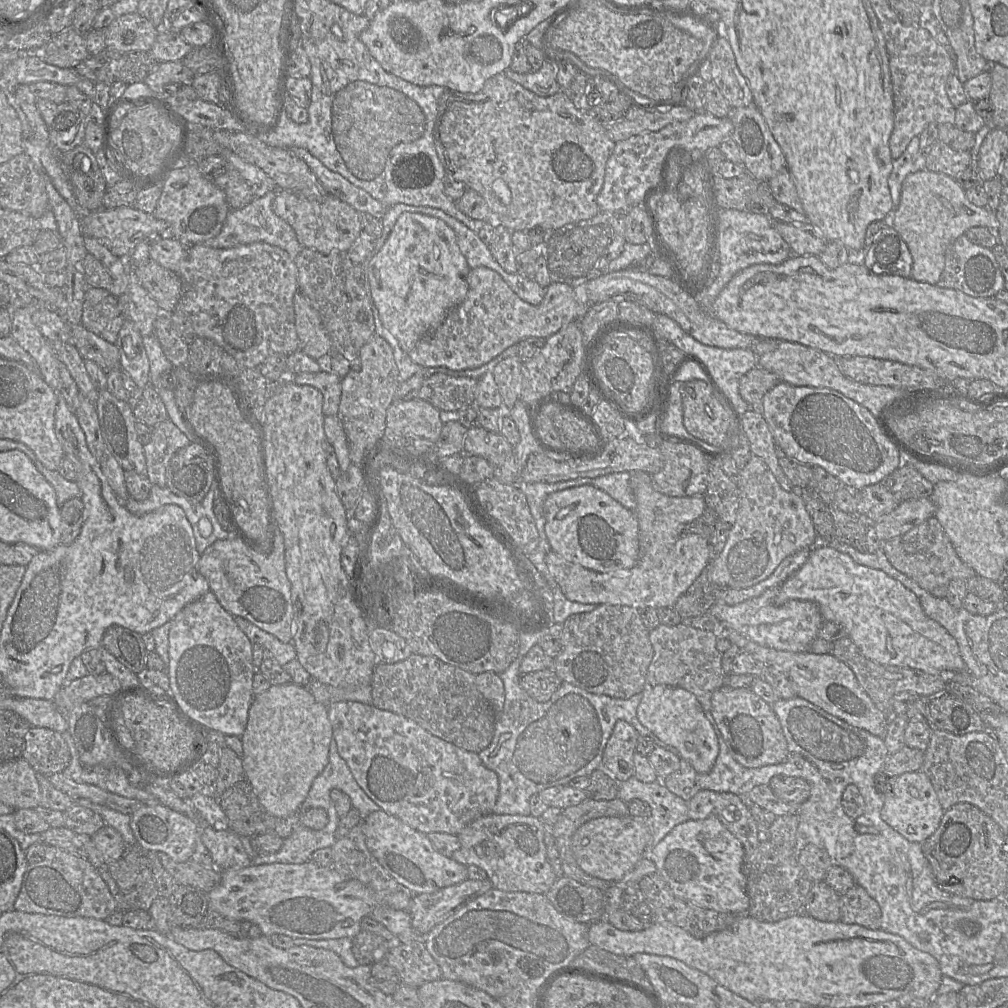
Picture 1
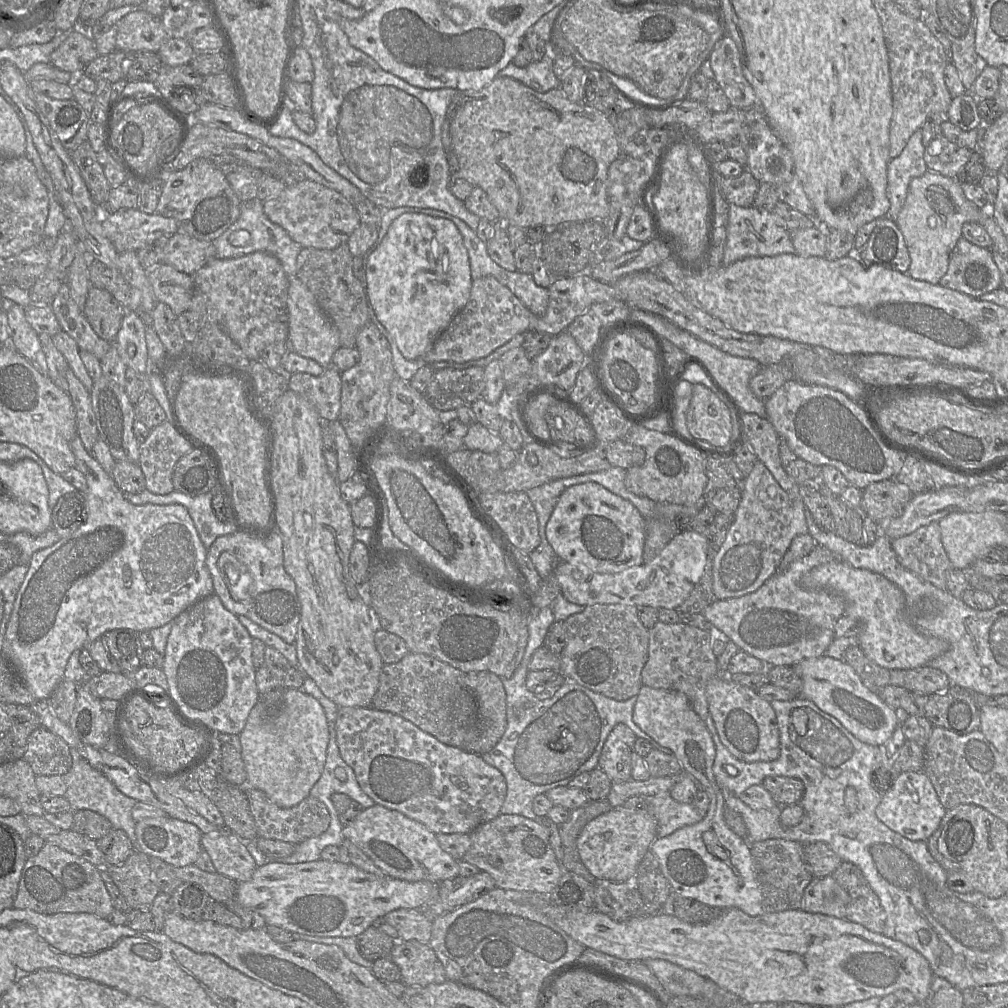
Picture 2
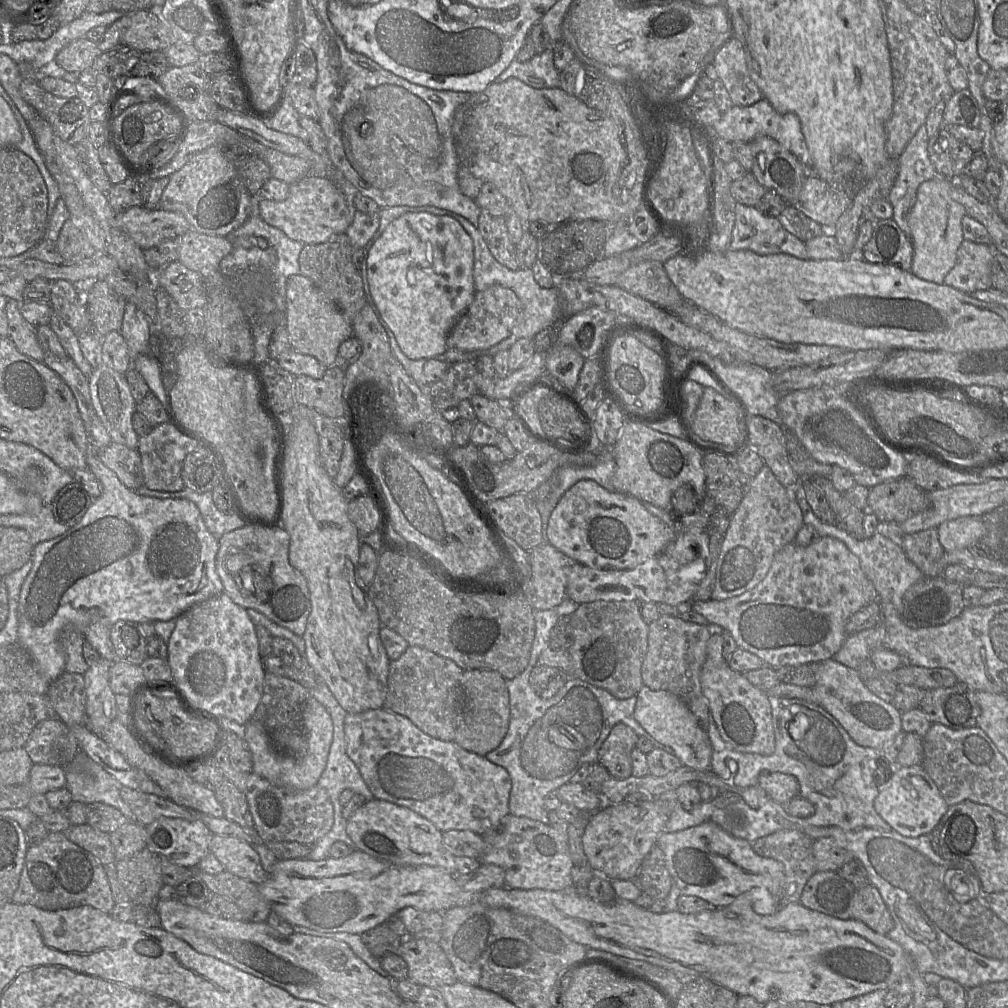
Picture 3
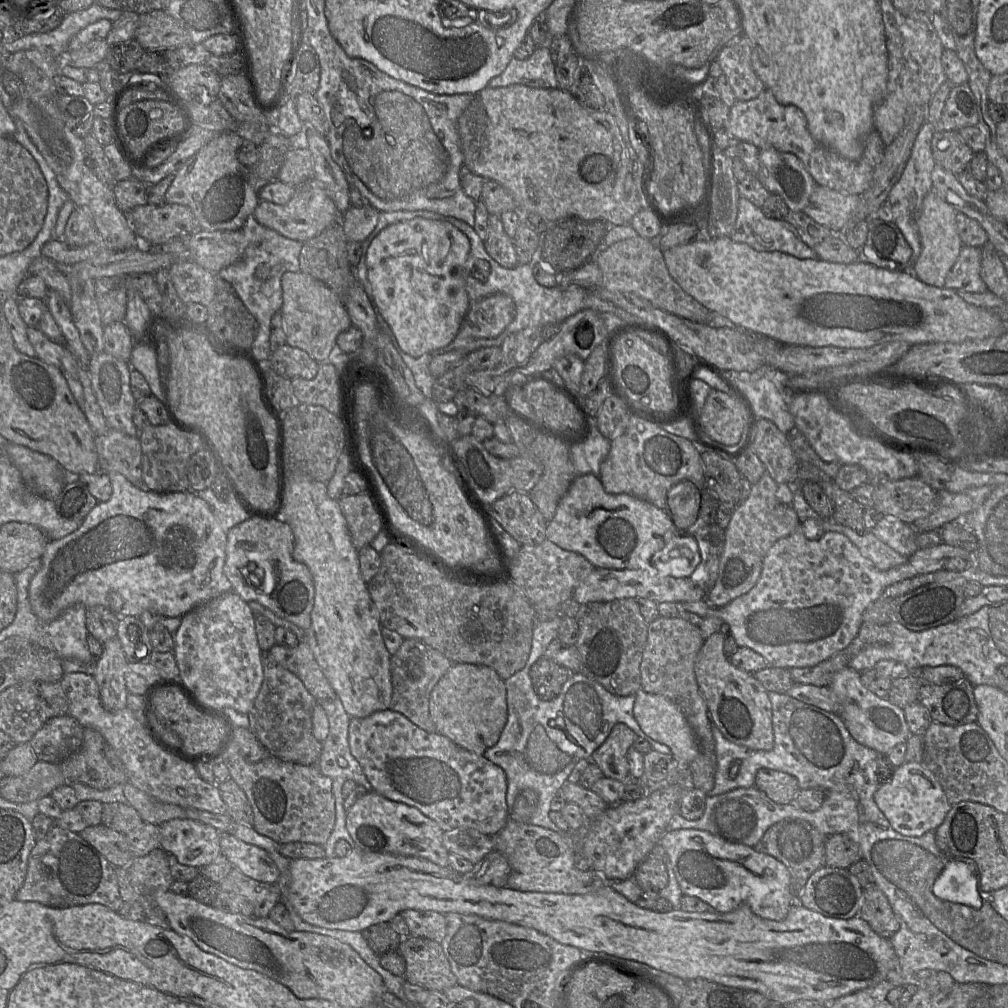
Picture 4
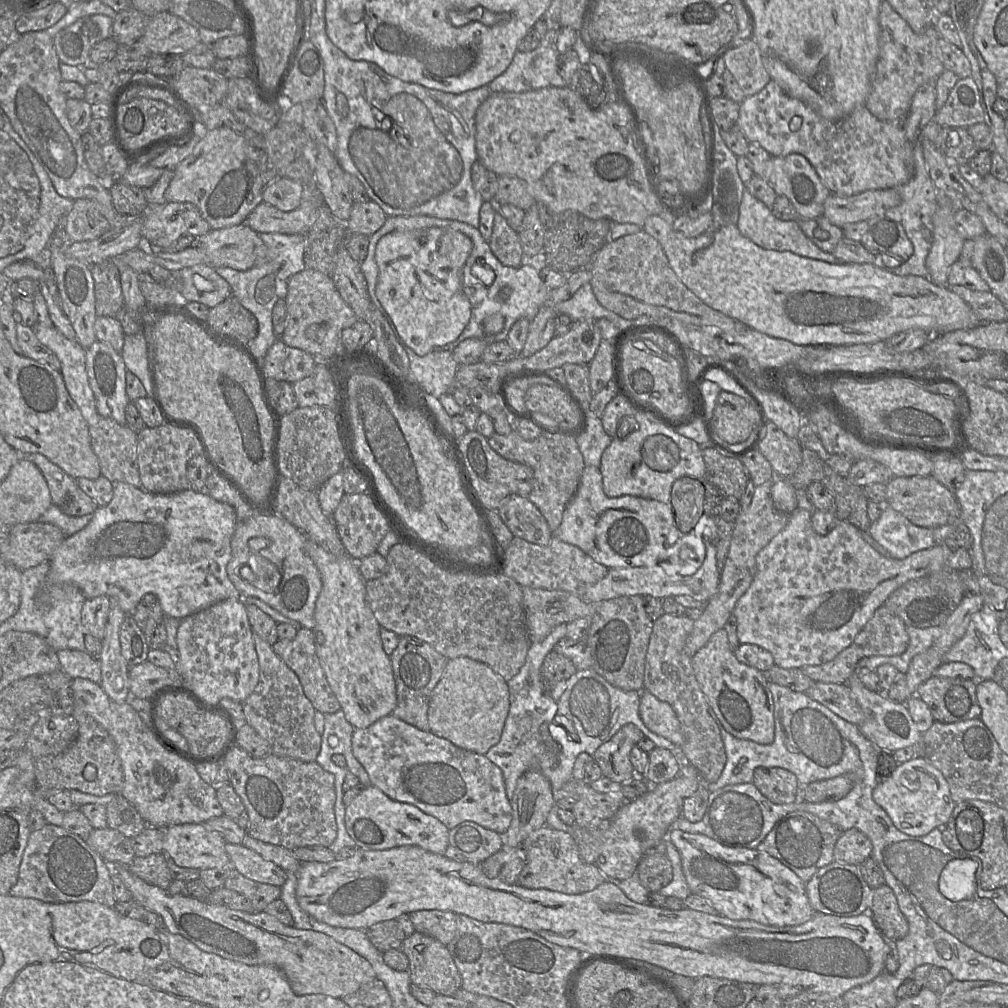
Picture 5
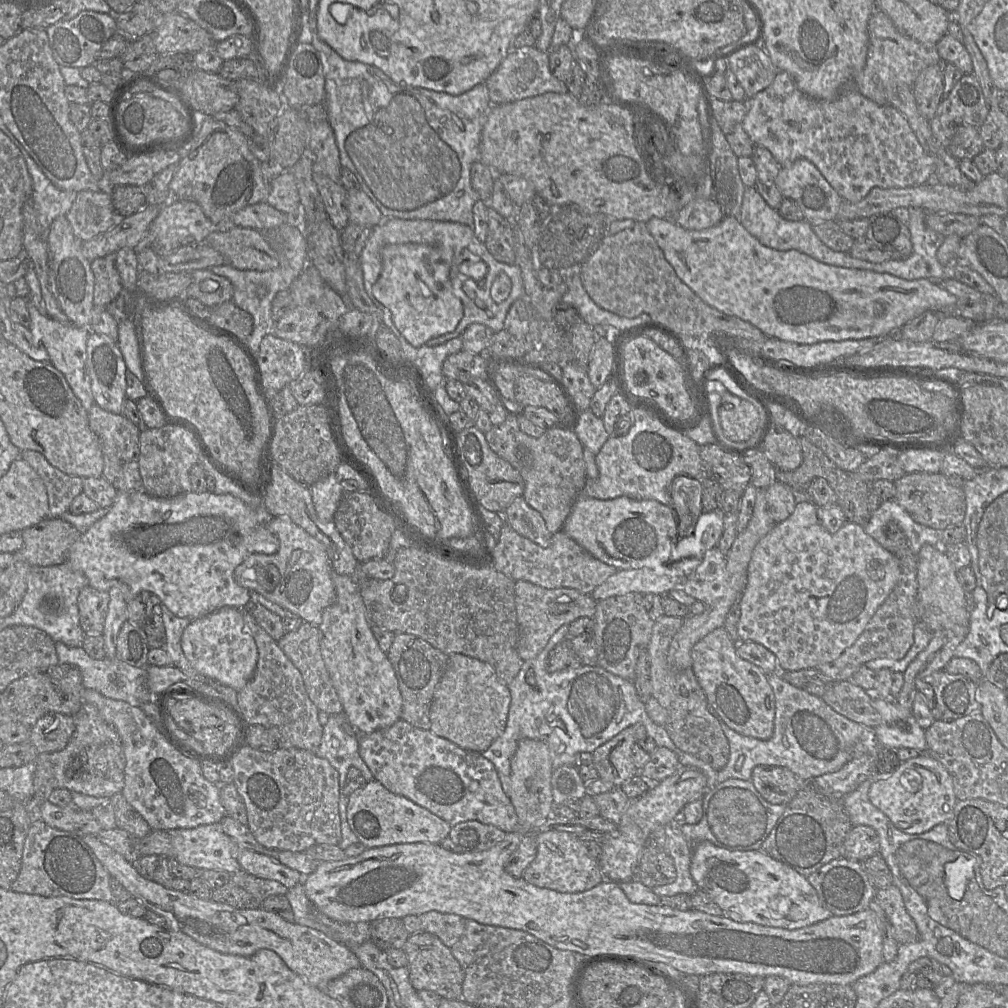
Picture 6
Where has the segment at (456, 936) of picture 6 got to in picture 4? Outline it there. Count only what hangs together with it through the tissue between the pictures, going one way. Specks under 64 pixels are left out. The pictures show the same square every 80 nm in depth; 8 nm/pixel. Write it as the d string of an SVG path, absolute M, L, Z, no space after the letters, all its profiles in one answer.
M404 910L399 913L406 921L410 935L440 943L446 936L445 915L437 911Z

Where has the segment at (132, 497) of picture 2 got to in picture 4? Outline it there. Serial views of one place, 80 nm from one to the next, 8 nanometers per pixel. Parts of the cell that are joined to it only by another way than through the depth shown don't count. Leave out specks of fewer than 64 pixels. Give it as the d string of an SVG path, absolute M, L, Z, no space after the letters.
M210 488L194 491L194 493L210 506L225 532L247 520L246 512L230 493L222 498L217 497Z

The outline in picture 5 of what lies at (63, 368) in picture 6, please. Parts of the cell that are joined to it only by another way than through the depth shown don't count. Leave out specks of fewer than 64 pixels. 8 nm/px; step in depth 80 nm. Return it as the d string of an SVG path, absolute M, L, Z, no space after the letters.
M36 323L32 330L37 339L59 359L65 387L88 425L95 424L100 414L86 371L86 349L77 340L66 338L55 327L49 328Z

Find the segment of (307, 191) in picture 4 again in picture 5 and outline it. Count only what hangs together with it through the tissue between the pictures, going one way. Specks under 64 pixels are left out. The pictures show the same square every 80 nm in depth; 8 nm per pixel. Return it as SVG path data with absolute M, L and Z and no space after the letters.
M303 186L303 200L300 205L293 211L284 212L279 210L278 208L261 202L248 216L245 223L256 231L258 234L260 233L282 233L282 234L304 234L306 235L312 224L314 223L314 203L309 200L304 200L304 186Z

